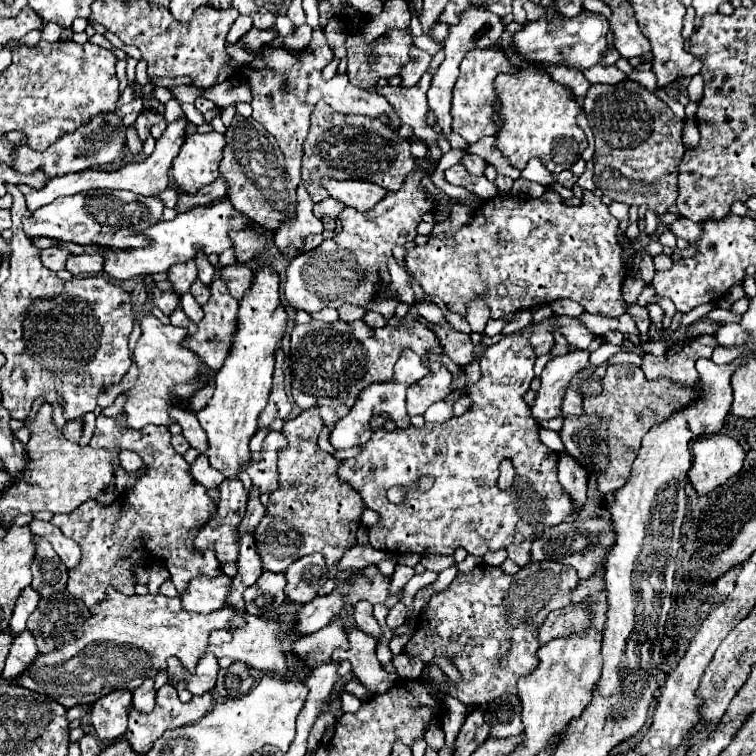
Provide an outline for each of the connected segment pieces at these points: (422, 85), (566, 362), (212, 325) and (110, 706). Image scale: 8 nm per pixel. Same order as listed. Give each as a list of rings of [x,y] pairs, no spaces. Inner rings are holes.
[[[424,72],[424,76],[420,78],[418,84],[414,84],[414,88],[402,88],[402,86],[386,86],[386,88],[372,88],[376,92],[380,92],[382,96],[386,96],[386,100],[394,106],[396,114],[400,116],[402,124],[412,126],[414,134],[418,138],[422,138],[426,142],[426,148],[430,152],[430,160],[438,160],[442,158],[442,150],[440,146],[434,142],[438,138],[438,134],[434,132],[434,128],[426,122],[426,114],[428,114],[428,102],[426,102],[426,92],[430,88],[430,80],[432,80],[432,72]]]
[[[576,350],[576,352],[568,352],[564,356],[554,356],[546,364],[546,368],[540,376],[540,380],[542,380],[540,390],[536,392],[536,400],[530,406],[530,412],[538,424],[560,414],[564,390],[566,390],[568,382],[572,380],[572,376],[588,364],[588,356],[590,354],[586,350]]]
[[[216,274],[212,286],[210,286],[210,300],[204,304],[204,320],[198,324],[198,332],[188,336],[184,346],[190,348],[192,352],[196,352],[212,370],[222,368],[228,352],[230,352],[230,344],[234,342],[234,332],[238,330],[238,300],[234,296],[230,296],[228,288],[226,288],[226,280],[222,276]]]
[[[116,690],[94,702],[90,710],[90,722],[102,742],[112,742],[124,736],[128,728],[128,712],[132,708],[130,690]]]

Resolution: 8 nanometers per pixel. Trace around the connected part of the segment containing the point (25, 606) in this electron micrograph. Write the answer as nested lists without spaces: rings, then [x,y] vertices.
[[[28,586],[28,588],[22,590],[22,596],[18,598],[18,602],[14,606],[14,614],[12,614],[10,632],[14,636],[18,636],[18,634],[22,634],[26,630],[26,620],[34,612],[34,608],[38,606],[38,600],[40,600],[40,596],[38,596],[38,592],[34,588]]]

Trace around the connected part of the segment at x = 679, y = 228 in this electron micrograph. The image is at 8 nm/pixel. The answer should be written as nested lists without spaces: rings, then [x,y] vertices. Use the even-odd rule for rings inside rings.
[[[678,218],[674,224],[672,224],[672,232],[678,236],[678,238],[684,238],[688,240],[688,248],[684,254],[694,254],[698,252],[698,236],[702,236],[702,224],[700,222],[692,222],[692,220],[686,220],[686,218]]]

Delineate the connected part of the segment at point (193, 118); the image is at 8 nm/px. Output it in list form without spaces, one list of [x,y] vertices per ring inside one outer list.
[[[181,104],[181,108],[186,118],[196,126],[206,123],[204,115],[196,109],[194,104]]]

